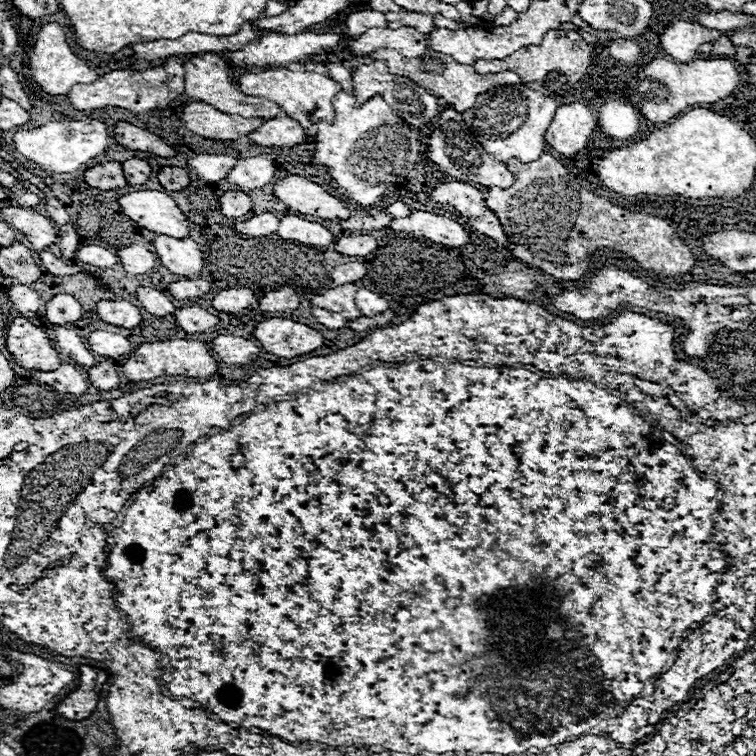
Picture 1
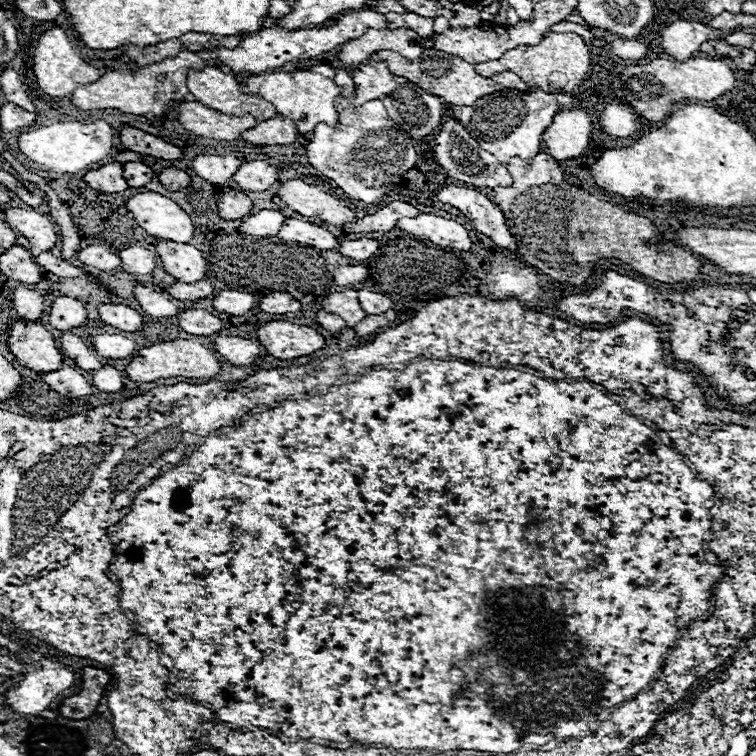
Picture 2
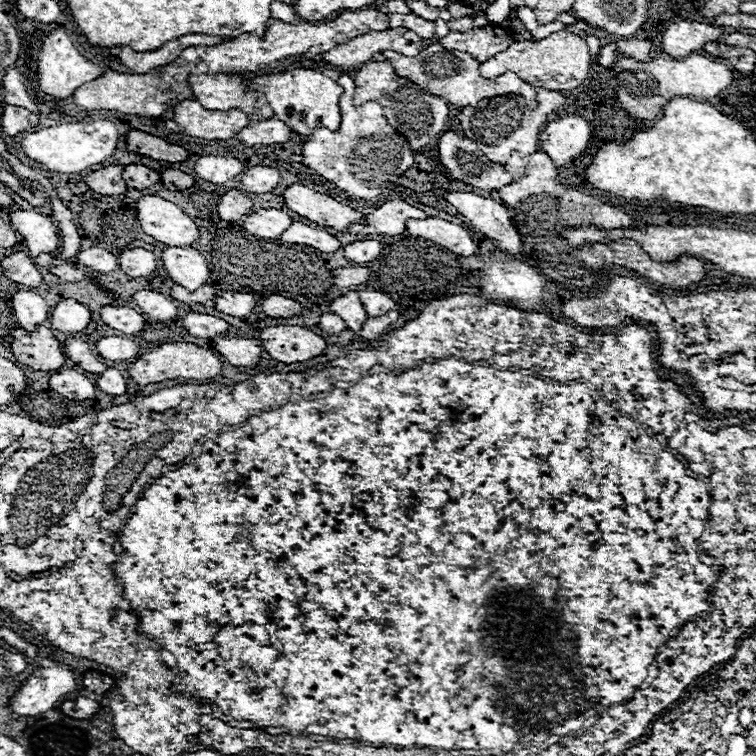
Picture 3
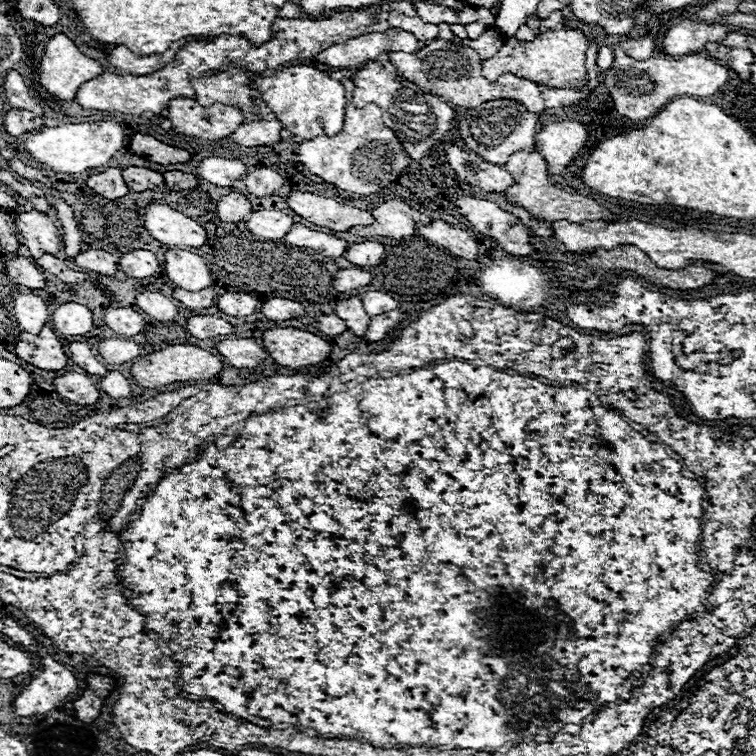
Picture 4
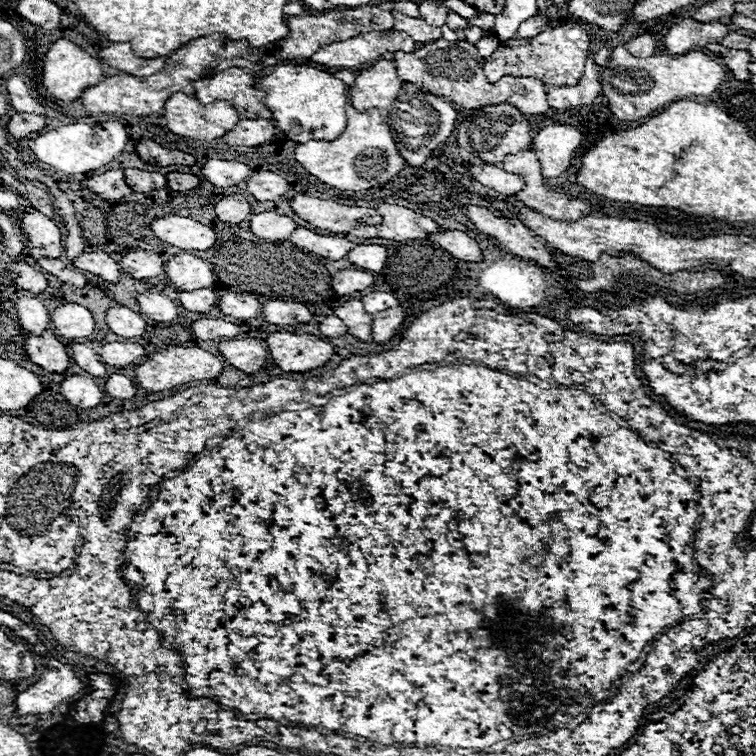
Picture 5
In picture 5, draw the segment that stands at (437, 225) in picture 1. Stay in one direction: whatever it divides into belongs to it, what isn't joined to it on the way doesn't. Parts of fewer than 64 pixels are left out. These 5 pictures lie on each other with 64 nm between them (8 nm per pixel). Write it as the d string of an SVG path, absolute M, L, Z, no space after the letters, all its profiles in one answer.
M440 228L438 232L428 234L428 240L440 244L440 248L446 248L452 256L458 256L460 260L466 260L466 262L480 262L482 260L482 250L478 248L476 240L470 238L466 232Z

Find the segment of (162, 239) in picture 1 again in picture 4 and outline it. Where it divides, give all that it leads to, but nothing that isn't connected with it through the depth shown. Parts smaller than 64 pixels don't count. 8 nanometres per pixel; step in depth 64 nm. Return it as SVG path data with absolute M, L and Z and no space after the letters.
M172 248L164 254L164 270L166 276L178 286L188 292L198 292L202 288L212 286L210 268L206 260L194 252Z

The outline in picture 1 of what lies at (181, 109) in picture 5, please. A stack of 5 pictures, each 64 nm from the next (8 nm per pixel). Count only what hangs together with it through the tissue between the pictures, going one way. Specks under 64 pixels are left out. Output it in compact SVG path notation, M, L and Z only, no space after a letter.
M192 102L184 108L182 122L202 138L238 140L264 124L264 118L242 118L238 114L224 114L204 102Z

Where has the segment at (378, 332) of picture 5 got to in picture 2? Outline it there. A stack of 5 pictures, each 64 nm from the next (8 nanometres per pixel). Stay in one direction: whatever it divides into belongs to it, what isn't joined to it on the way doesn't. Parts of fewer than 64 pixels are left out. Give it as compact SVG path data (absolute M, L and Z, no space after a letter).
M390 310L390 312L384 312L382 316L366 316L362 322L358 322L358 324L354 326L354 330L356 330L360 336L378 334L380 330L388 328L394 320L396 320L396 312Z

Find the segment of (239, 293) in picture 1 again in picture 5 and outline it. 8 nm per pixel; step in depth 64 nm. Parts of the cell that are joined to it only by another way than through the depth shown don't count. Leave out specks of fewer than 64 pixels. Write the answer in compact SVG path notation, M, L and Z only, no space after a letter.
M228 292L218 300L218 308L222 310L222 314L226 316L234 316L240 320L246 318L254 318L260 312L260 302L256 300L254 294L236 294L236 292Z

